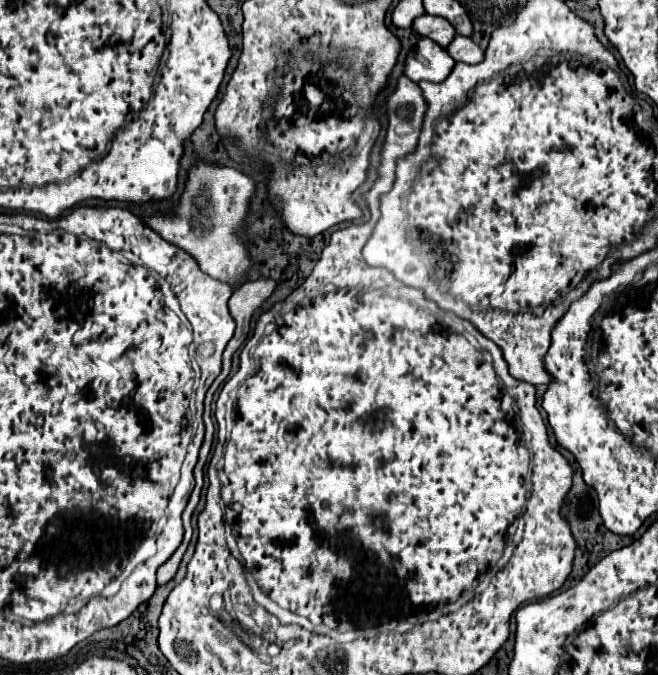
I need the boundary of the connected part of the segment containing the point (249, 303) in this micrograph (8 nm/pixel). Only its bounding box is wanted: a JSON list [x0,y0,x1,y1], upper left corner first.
[210,279,276,393]

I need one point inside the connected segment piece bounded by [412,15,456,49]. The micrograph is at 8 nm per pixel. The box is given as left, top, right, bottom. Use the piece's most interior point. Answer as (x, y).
(439, 30)

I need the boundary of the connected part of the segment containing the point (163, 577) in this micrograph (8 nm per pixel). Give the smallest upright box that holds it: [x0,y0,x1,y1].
[156,531,190,585]

